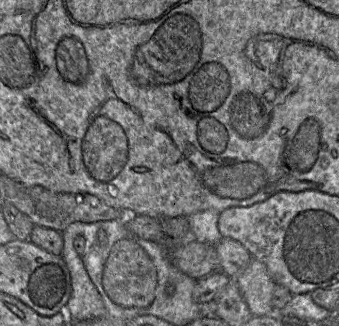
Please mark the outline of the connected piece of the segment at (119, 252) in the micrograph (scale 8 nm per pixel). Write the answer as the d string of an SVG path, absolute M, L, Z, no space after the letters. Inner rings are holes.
M120 239L111 248L105 262L102 286L117 305L143 308L152 304L157 287L157 270L146 251L134 239Z

